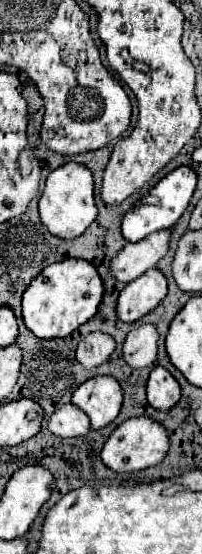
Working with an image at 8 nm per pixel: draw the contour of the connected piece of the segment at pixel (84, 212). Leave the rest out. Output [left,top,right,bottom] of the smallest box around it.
[38,163,98,239]

